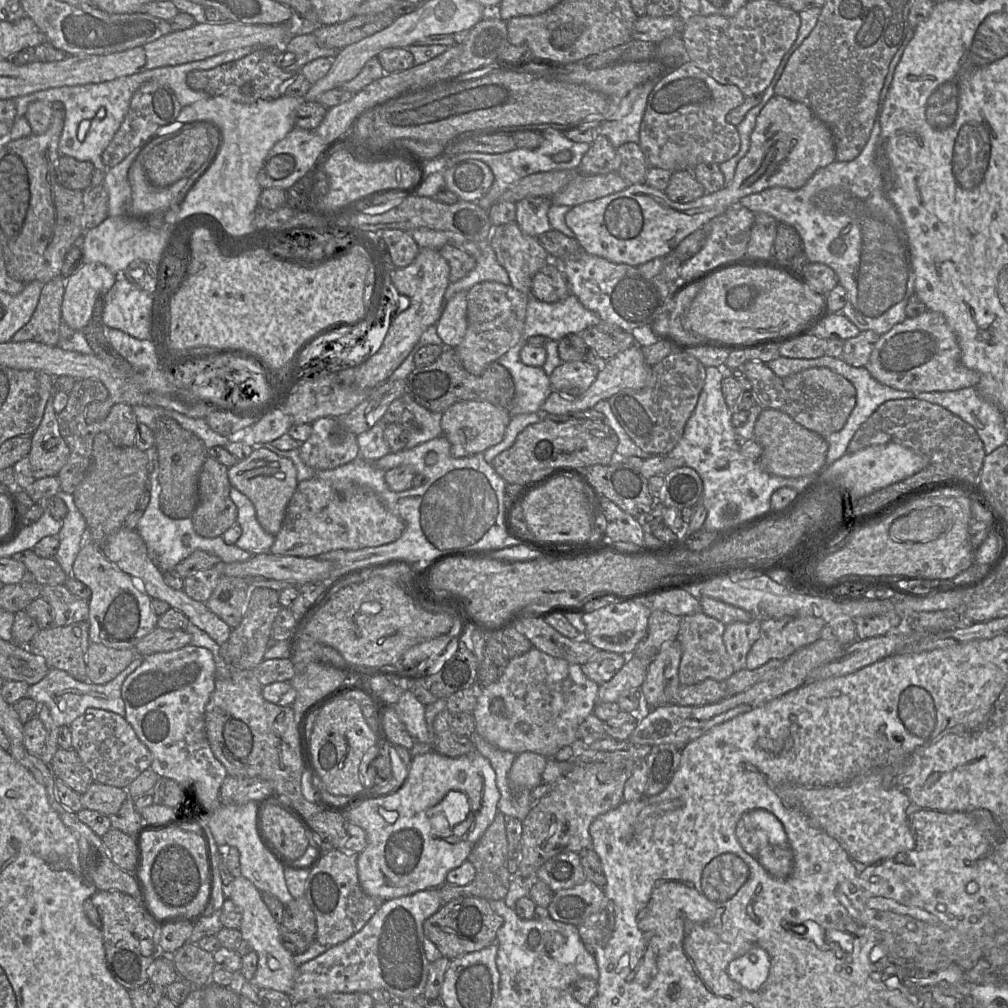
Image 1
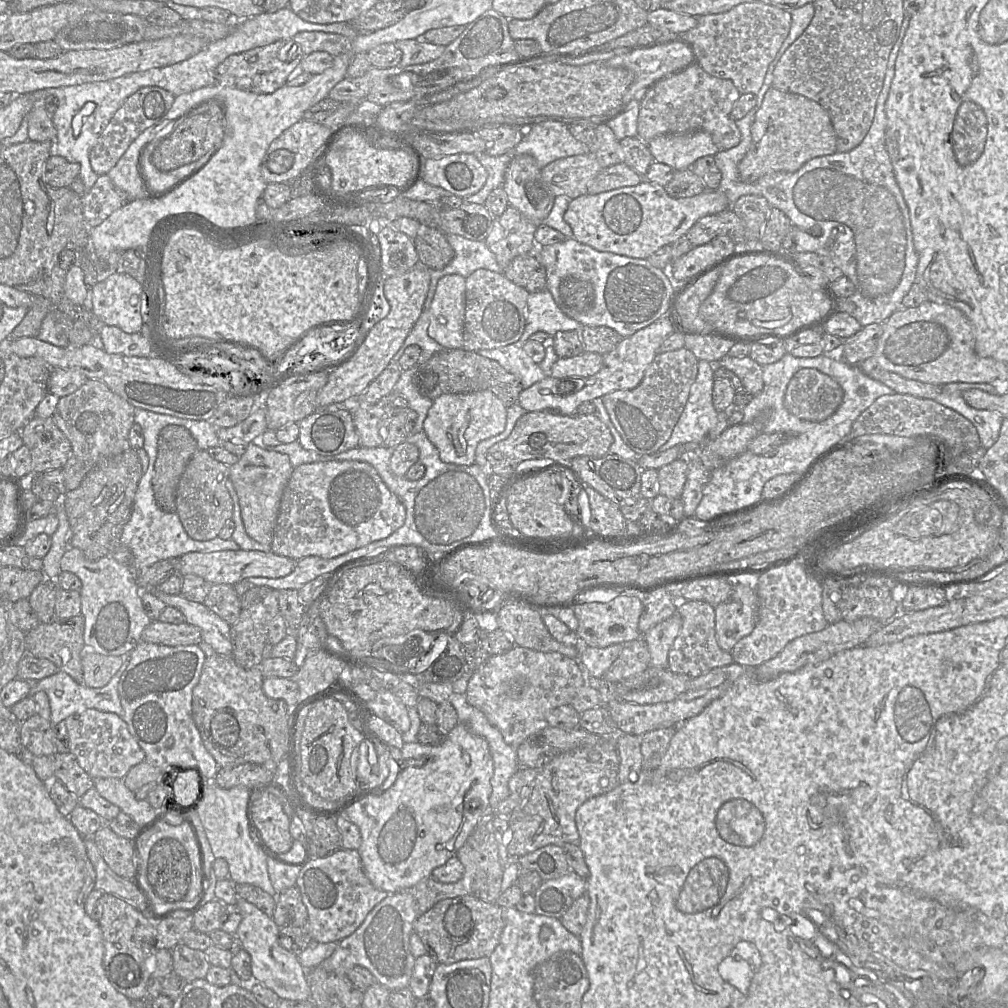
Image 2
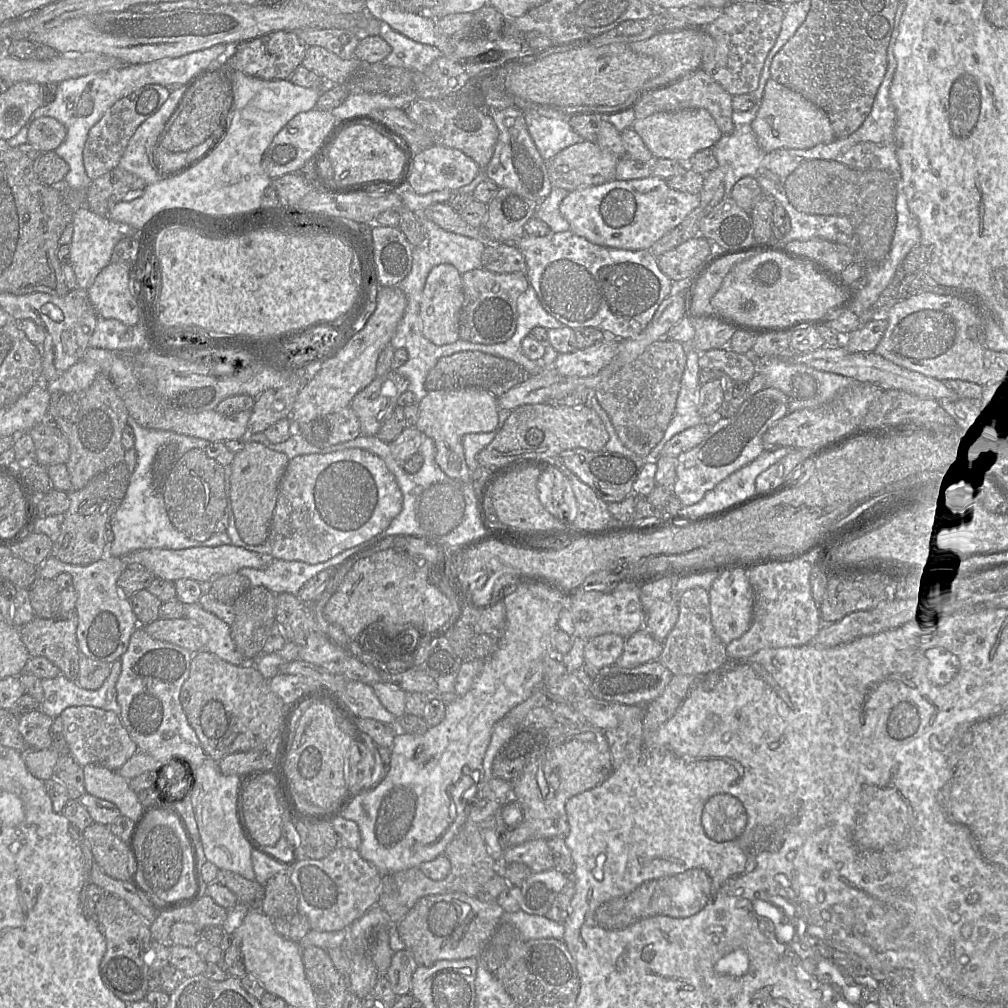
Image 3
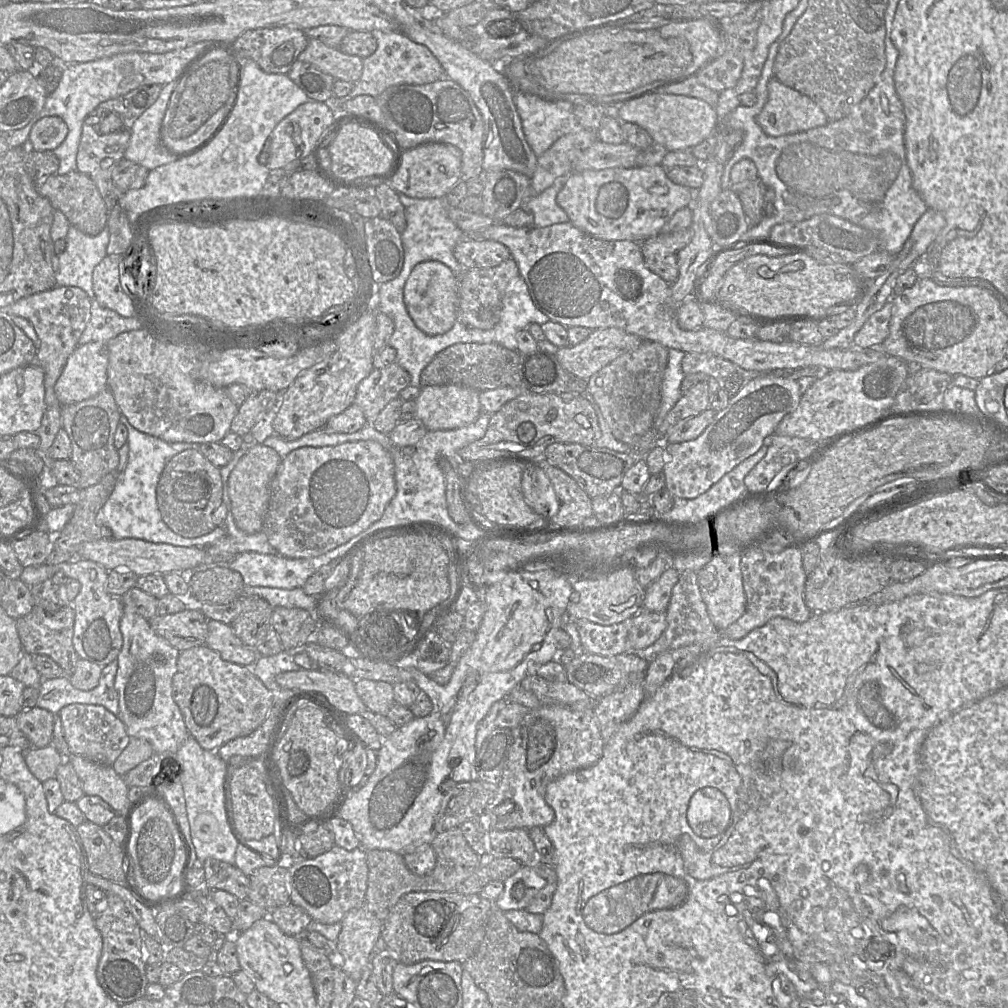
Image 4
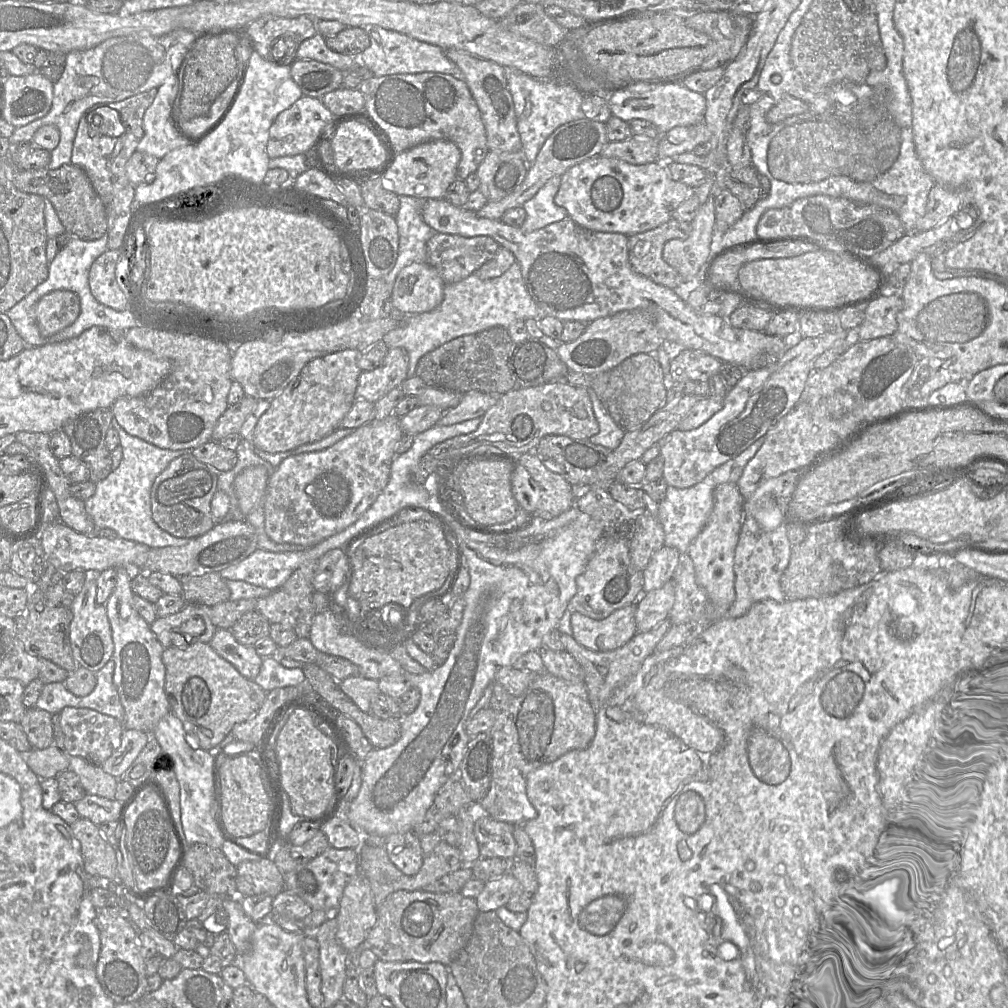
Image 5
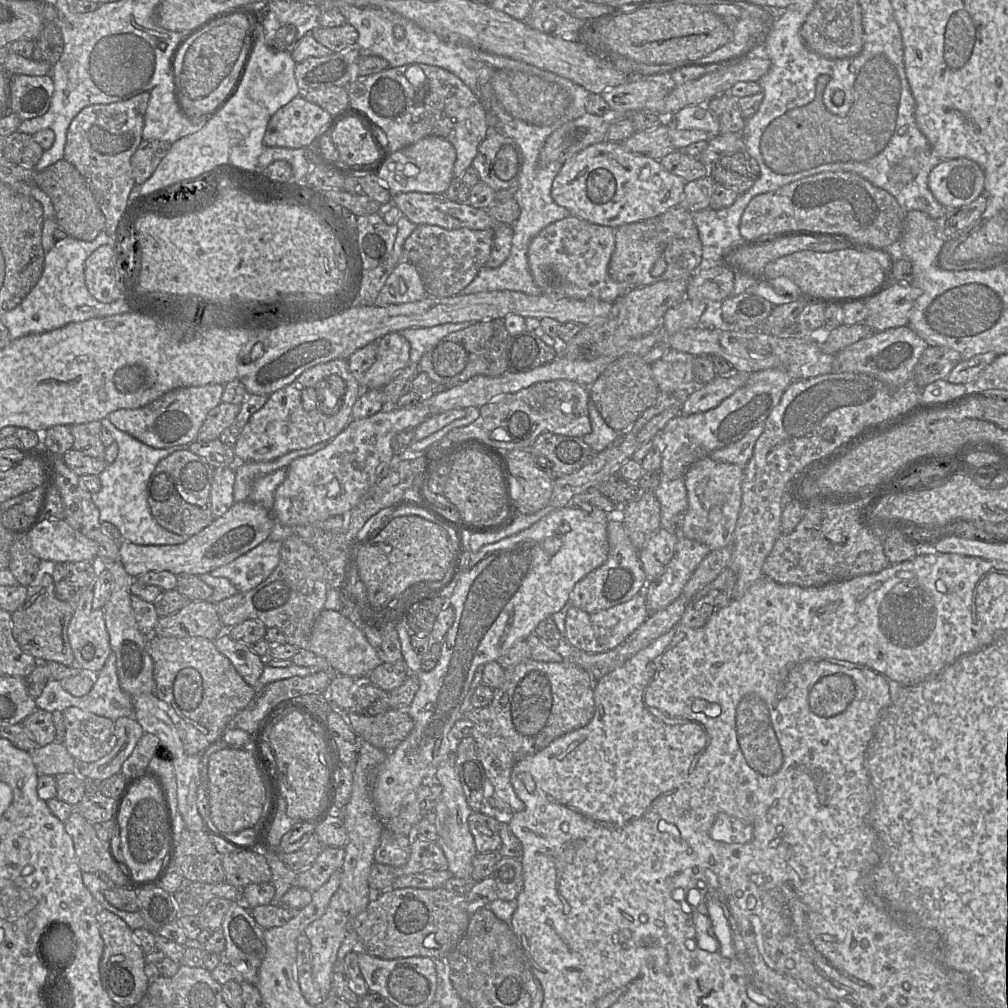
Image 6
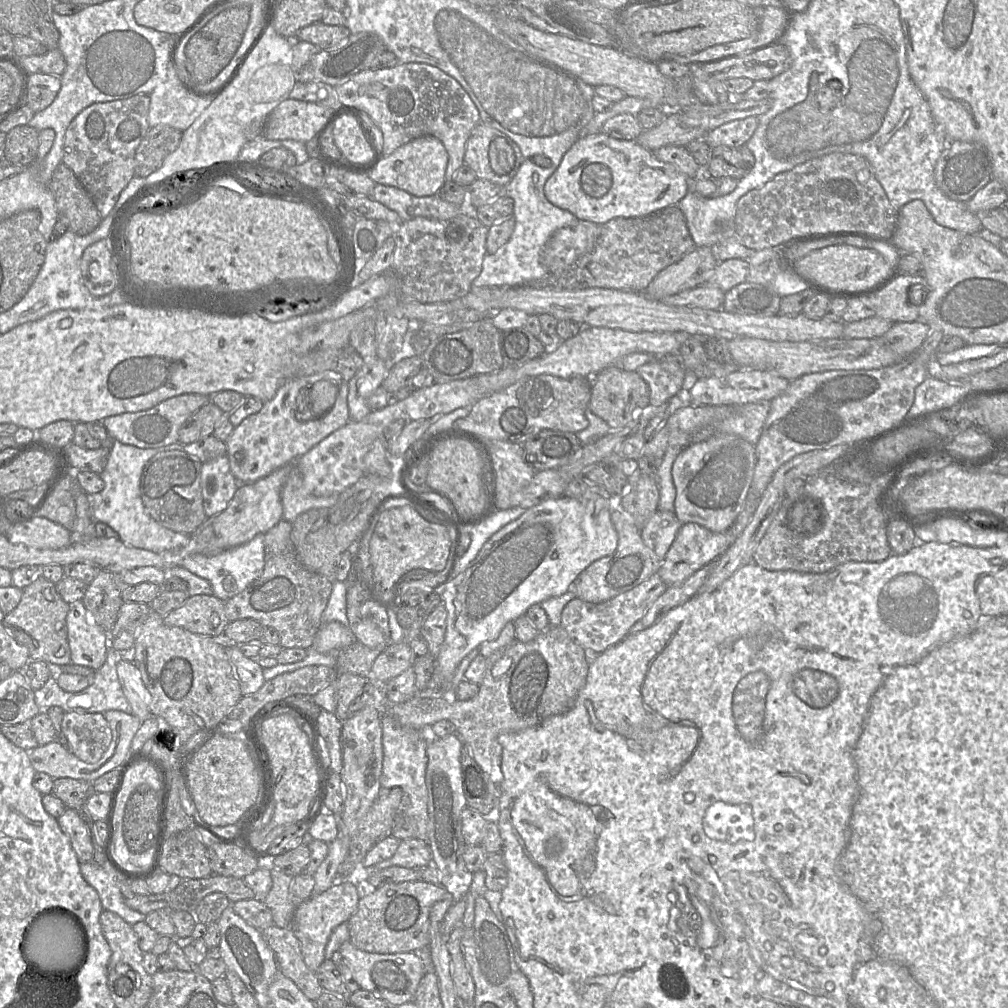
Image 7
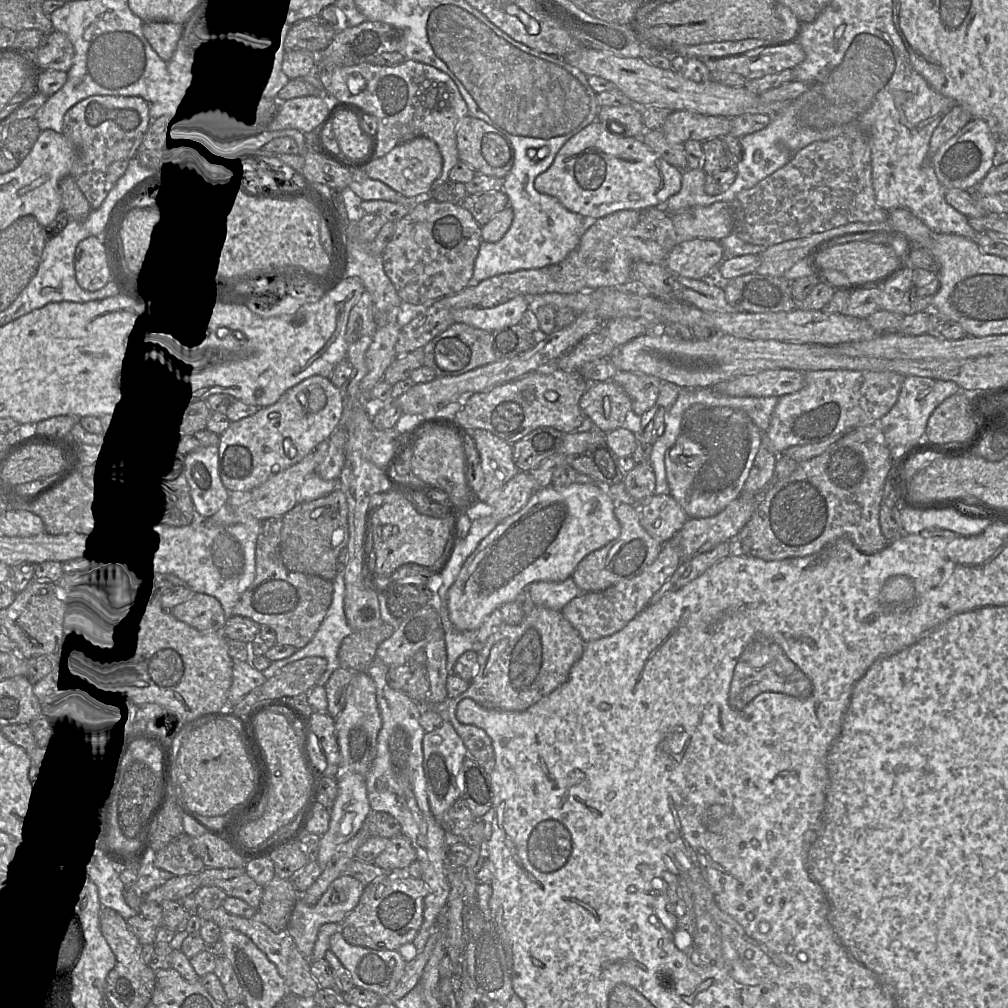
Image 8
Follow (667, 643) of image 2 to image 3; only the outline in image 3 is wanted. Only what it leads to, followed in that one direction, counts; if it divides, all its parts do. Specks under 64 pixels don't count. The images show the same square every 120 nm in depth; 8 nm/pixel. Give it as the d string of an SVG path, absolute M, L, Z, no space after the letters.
M675 599L657 600L646 612L644 627L657 641L663 643L676 624L679 606Z

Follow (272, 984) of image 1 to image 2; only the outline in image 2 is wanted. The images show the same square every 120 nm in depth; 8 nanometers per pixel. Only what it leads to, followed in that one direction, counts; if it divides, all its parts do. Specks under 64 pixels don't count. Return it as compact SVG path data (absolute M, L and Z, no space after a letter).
M237 897L236 903L241 911L242 921L236 935L243 949L251 956L252 978L274 991L281 999L307 1001L311 991L307 980L307 970L301 965L298 955L279 944L280 927L273 918L243 898Z

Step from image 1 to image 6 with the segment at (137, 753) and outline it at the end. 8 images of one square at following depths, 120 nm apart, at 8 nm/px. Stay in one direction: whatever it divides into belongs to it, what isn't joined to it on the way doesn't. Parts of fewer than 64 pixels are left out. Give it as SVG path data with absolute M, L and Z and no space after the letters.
M69 707L63 711L64 745L73 758L81 763L95 762L109 754L116 745L114 721Z

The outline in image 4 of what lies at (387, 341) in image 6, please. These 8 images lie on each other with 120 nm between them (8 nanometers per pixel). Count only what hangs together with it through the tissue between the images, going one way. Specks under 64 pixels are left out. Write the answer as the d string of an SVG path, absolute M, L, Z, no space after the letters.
M397 362L383 369L374 369L359 383L354 405L363 411L367 424L372 424L385 406L409 385L409 373Z

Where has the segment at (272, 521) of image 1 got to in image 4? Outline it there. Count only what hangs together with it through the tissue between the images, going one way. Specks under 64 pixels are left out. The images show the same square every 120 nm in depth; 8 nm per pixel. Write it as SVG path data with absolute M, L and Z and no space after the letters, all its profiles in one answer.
M255 444L239 460L228 477L228 493L231 510L237 528L247 534L255 534L263 530L268 508L270 484L274 478L282 458L270 447Z

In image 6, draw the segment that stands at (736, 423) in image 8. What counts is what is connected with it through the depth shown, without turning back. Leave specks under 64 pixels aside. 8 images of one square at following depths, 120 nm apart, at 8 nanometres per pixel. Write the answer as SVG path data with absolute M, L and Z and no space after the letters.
M704 457L684 475L688 507L680 519L680 535L705 544L711 551L732 544L742 505L744 468Z

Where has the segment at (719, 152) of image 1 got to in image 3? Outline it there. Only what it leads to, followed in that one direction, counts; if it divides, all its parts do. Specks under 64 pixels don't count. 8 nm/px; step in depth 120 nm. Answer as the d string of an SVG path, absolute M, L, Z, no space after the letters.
M698 69L667 86L646 91L639 103L634 107L635 118L643 119L660 112L673 113L702 108L712 115L722 134L729 135L734 131L732 98L733 96L704 70Z

